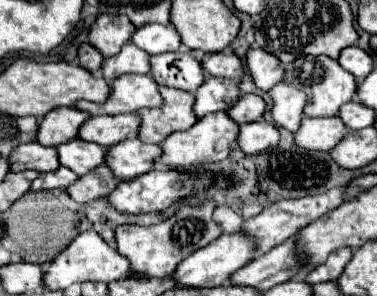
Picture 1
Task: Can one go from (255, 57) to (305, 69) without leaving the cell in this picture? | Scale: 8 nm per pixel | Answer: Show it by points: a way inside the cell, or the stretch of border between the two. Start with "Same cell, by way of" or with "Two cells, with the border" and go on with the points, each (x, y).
Two cells, with the border (284, 65), (286, 73), (285, 81)

